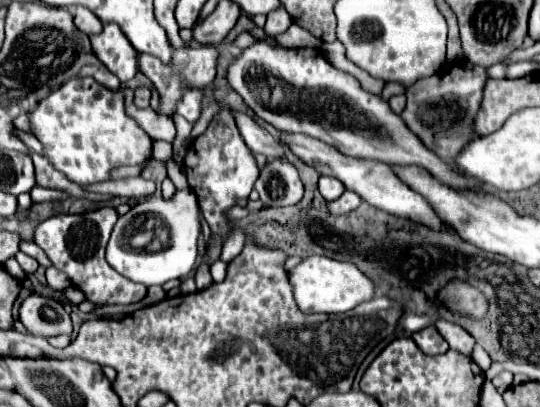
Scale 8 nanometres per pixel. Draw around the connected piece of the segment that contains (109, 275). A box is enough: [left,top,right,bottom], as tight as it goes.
[34,207,146,307]

